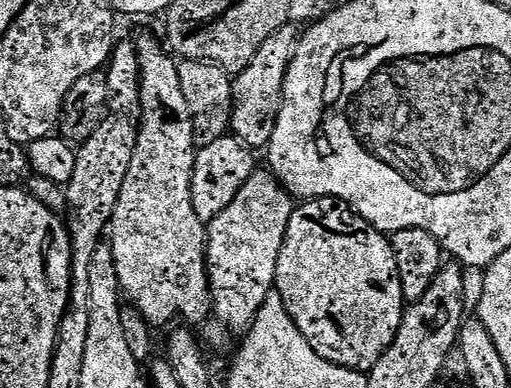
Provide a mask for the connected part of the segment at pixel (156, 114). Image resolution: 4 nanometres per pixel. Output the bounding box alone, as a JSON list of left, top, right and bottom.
[108,36,212,329]

